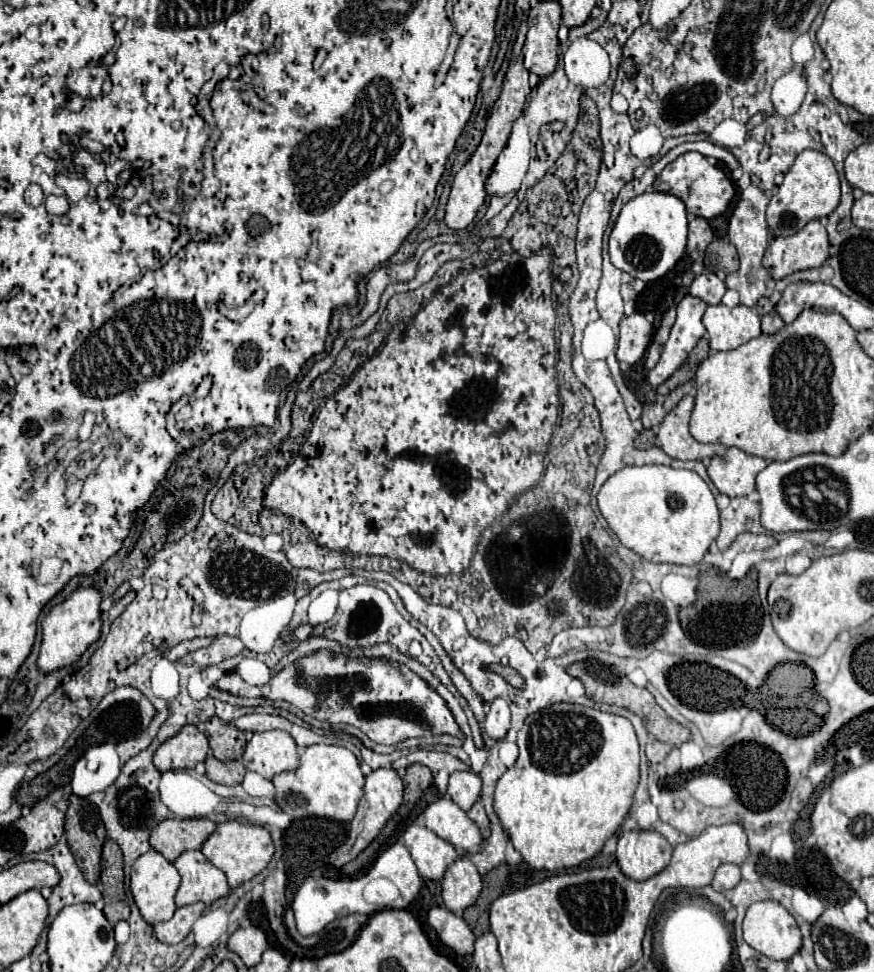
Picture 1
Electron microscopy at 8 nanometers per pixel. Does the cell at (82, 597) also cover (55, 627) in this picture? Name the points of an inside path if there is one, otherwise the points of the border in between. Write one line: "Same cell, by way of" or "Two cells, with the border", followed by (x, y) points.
Same cell, by way of (68, 620)

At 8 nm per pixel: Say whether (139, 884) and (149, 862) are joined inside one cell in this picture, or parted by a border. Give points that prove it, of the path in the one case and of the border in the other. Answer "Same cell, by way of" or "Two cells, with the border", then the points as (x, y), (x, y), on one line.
Same cell, by way of (146, 873)

